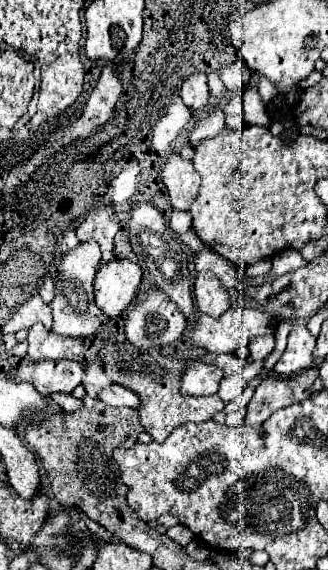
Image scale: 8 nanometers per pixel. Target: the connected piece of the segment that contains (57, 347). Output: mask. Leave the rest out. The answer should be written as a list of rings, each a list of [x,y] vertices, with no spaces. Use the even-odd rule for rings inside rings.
[[[36,324],[28,330],[28,358],[32,362],[40,360],[76,360],[84,350],[84,340],[64,338],[50,330],[44,330],[42,324]]]

